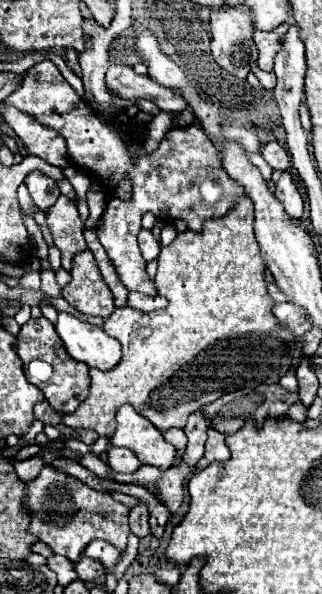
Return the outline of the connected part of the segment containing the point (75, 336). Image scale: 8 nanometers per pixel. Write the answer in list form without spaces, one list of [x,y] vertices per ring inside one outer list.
[[[59,312],[55,330],[63,340],[67,354],[85,362],[89,368],[111,370],[121,360],[121,344],[115,338],[69,312]]]

